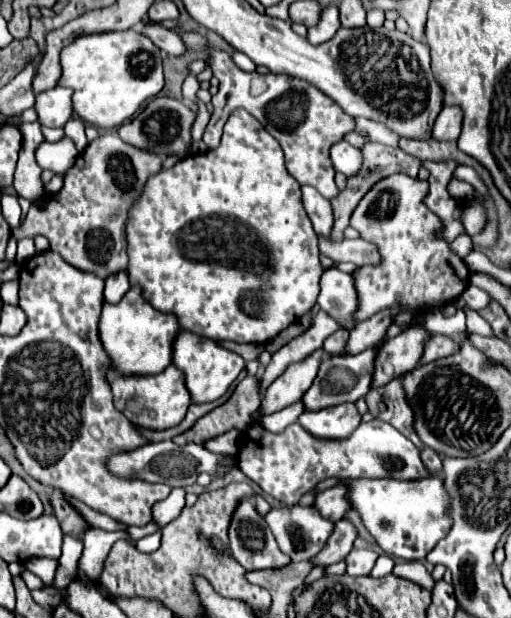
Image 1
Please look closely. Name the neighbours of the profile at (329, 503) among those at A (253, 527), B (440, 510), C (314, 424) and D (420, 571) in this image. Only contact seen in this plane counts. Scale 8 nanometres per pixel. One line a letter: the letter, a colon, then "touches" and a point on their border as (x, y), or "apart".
A: apart
B: touches (347, 495)
C: apart
D: apart

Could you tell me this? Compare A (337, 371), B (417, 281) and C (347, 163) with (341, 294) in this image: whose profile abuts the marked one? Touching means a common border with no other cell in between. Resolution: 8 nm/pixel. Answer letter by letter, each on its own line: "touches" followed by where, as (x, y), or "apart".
A: apart
B: touches (356, 297)
C: apart

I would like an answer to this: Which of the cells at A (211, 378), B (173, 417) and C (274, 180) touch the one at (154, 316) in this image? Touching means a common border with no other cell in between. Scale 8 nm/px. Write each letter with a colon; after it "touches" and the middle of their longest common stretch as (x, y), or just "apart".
A: touches (172, 346)
B: touches (143, 374)
C: touches (155, 307)

